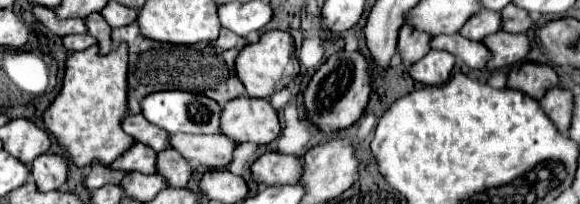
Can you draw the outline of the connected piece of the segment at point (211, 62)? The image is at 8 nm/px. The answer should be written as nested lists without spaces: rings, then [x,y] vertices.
[[[137,23],[113,29],[113,43],[125,41],[129,47],[129,73],[127,73],[127,113],[141,113],[139,101],[155,91],[165,89],[185,89],[189,93],[201,93],[219,105],[245,95],[241,81],[235,75],[237,49],[217,51],[209,43],[197,45],[169,45],[159,41],[149,41],[141,37]]]

